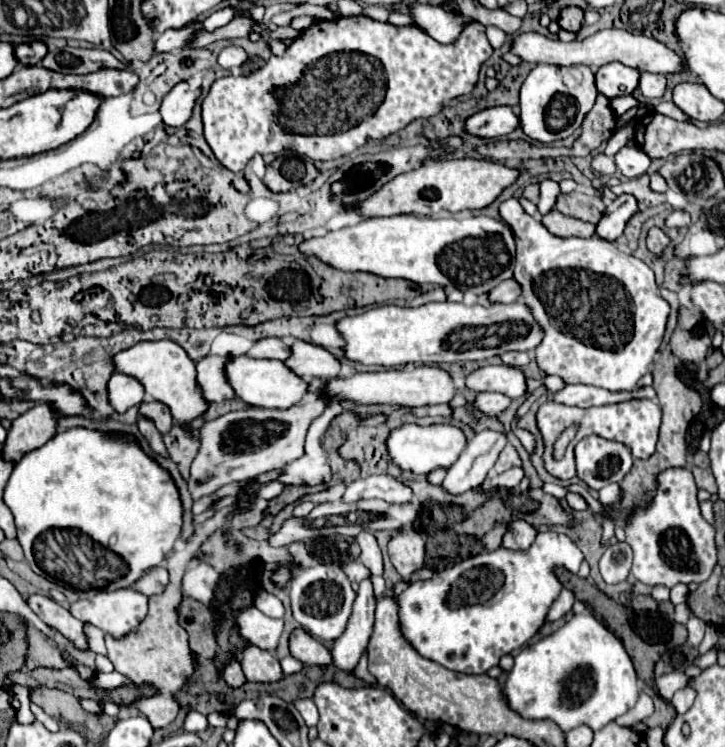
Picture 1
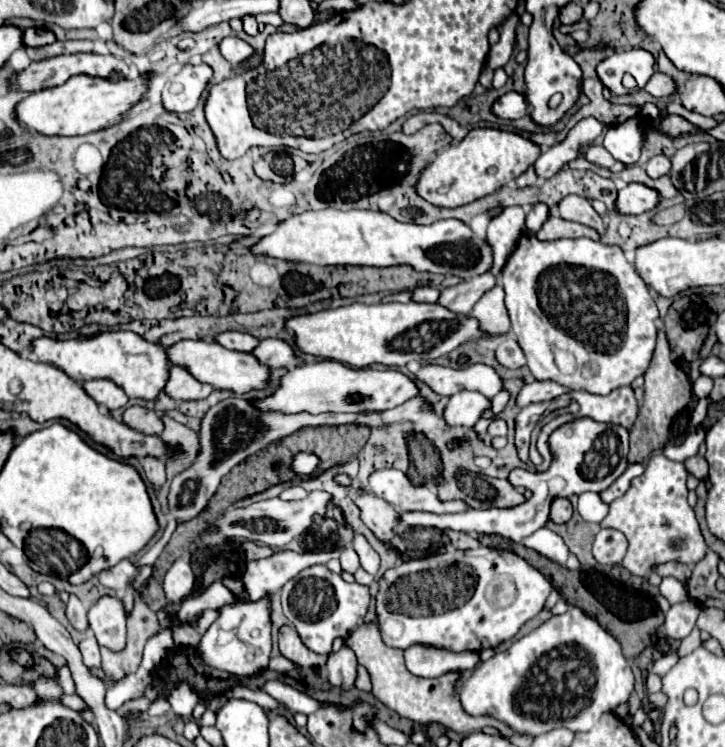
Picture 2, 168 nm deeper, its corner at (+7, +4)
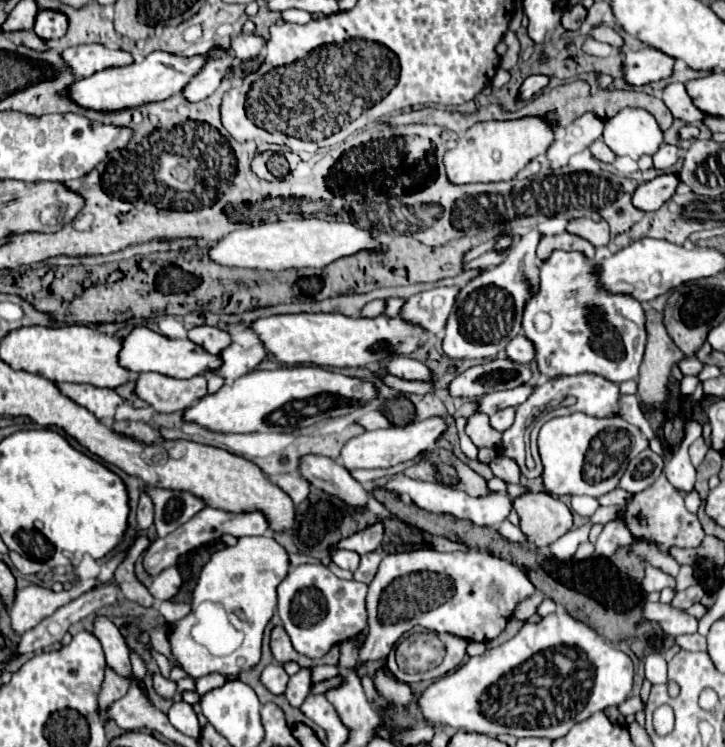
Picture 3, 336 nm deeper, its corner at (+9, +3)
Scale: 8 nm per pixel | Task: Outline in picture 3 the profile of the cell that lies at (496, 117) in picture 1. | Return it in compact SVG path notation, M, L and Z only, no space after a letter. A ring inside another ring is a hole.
M528 76L520 88L520 100L532 100L548 84L546 76Z

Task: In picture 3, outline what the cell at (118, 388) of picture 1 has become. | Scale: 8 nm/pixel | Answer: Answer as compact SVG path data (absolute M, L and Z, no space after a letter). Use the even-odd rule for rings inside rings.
M62 384L58 388L76 404L88 408L98 420L112 418L116 408L122 404L122 398L114 390L102 390L86 384Z

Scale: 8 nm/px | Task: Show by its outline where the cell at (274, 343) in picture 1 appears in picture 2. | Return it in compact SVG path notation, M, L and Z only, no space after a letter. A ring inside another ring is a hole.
M224 331L224 333L218 333L216 335L216 341L226 347L226 349L232 349L232 351L244 351L244 353L250 353L256 345L258 345L258 339L248 335L248 333L236 333L236 331Z

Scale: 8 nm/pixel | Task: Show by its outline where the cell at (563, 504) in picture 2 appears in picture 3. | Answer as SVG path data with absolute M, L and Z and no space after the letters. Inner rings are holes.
M530 492L516 498L514 508L520 516L522 532L530 538L530 542L534 542L536 548L548 546L572 528L570 508L550 494Z

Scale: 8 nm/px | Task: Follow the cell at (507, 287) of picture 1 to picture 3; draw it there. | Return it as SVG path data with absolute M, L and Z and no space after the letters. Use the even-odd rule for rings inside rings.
M458 286L434 288L422 294L414 294L406 300L400 314L404 318L410 318L410 322L422 322L422 326L426 326L426 330L432 334L440 334L446 328L446 320L454 308L458 294Z

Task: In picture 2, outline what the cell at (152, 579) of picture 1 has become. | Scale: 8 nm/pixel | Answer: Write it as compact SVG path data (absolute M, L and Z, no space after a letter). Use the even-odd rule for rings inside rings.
M124 559L120 561L118 565L114 565L112 569L104 569L98 573L98 581L104 585L104 587L110 587L114 591L122 591L126 589L126 585L138 577L138 571L134 569L134 565Z

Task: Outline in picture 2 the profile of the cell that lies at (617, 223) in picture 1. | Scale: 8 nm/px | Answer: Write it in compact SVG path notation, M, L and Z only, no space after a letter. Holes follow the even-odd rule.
M630 183L618 193L618 211L624 215L640 215L656 209L660 203L660 193L642 183Z

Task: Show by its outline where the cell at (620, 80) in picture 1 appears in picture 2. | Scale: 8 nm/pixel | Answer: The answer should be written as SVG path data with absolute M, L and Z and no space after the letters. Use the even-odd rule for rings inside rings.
M630 49L630 51L612 53L596 67L596 71L602 83L614 95L626 95L628 89L622 85L622 75L630 73L638 81L638 89L644 89L644 85L654 73L654 65L656 65L656 59L652 53L644 49Z

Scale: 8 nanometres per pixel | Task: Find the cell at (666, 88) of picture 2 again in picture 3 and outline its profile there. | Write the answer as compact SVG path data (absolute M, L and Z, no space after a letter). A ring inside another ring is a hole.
M680 82L668 84L662 90L662 100L664 100L666 108L672 112L674 118L680 118L680 120L684 120L688 124L700 122L704 118L704 114L690 102L690 96L686 94L684 84L680 84Z

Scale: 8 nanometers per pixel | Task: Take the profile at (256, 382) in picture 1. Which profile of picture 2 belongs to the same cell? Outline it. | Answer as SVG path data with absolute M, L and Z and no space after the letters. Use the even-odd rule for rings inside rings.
M184 339L176 345L170 345L164 349L168 353L170 365L180 365L182 369L188 369L192 377L196 377L200 383L210 383L214 389L232 389L234 393L246 393L252 389L264 389L268 383L268 367L262 365L256 357L250 353L238 353L228 351L218 343L208 343L204 339Z

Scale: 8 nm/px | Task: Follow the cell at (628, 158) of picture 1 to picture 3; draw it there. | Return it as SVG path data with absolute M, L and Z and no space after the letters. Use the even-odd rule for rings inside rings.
M620 110L614 118L606 120L604 142L616 156L630 156L638 160L642 154L654 154L662 144L662 130L654 122L654 116L646 110Z

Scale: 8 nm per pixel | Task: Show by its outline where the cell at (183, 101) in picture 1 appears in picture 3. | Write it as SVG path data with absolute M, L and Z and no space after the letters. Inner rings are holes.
M222 56L222 58L214 58L208 60L204 64L204 68L192 76L192 80L184 86L182 94L188 102L200 102L204 98L208 98L218 86L220 80L226 76L228 68L230 68L230 56Z

